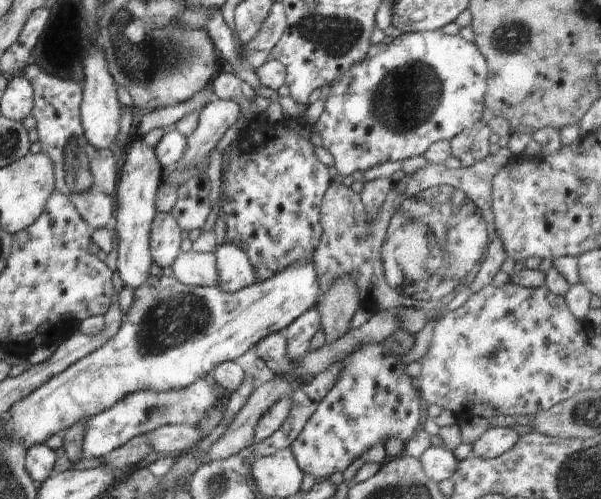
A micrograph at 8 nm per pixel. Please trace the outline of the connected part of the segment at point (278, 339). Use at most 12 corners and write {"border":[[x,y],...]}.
{"border":[[267,335],[254,347],[275,376],[293,373],[286,337]]}

